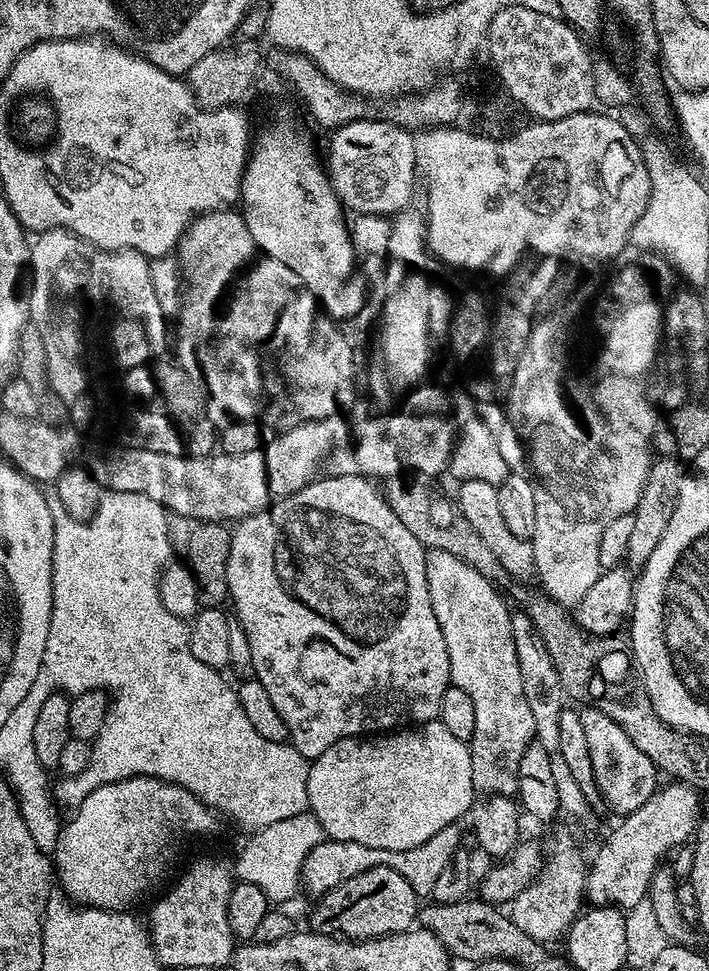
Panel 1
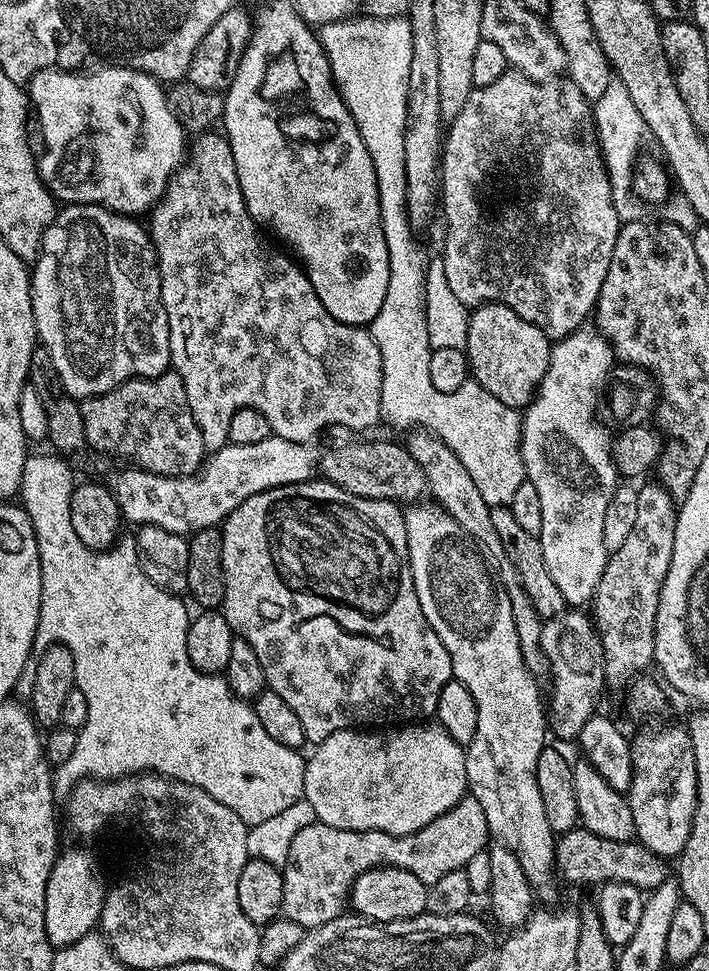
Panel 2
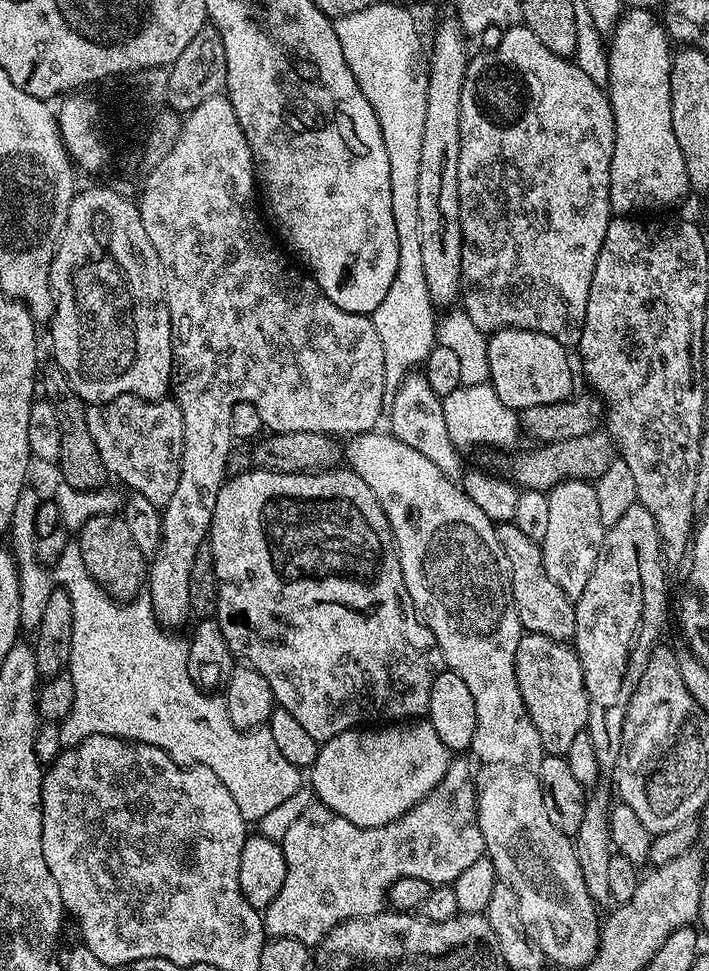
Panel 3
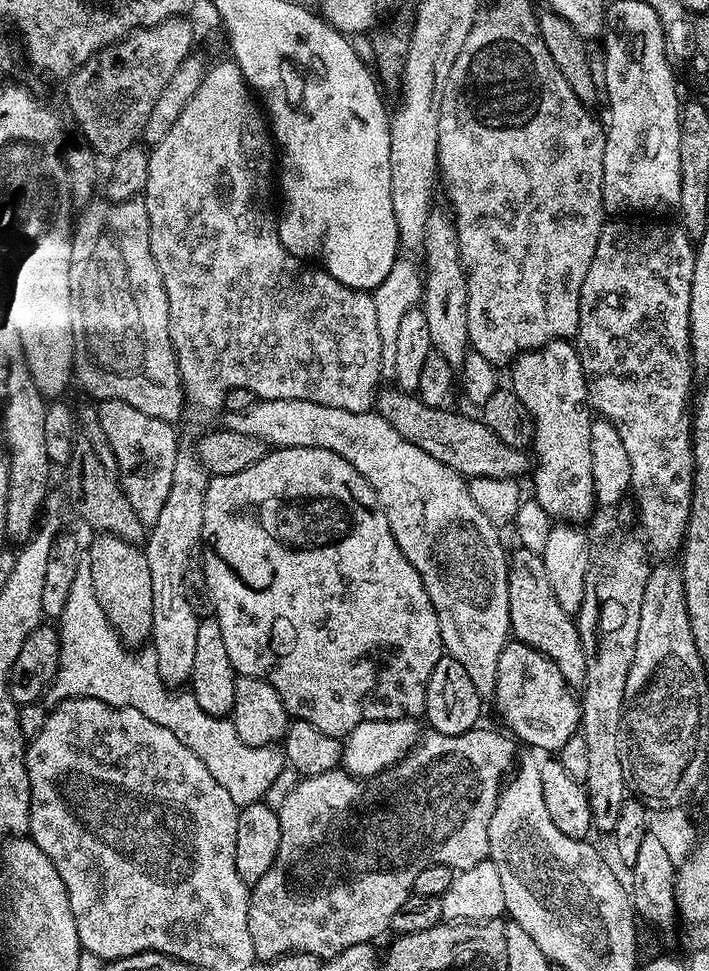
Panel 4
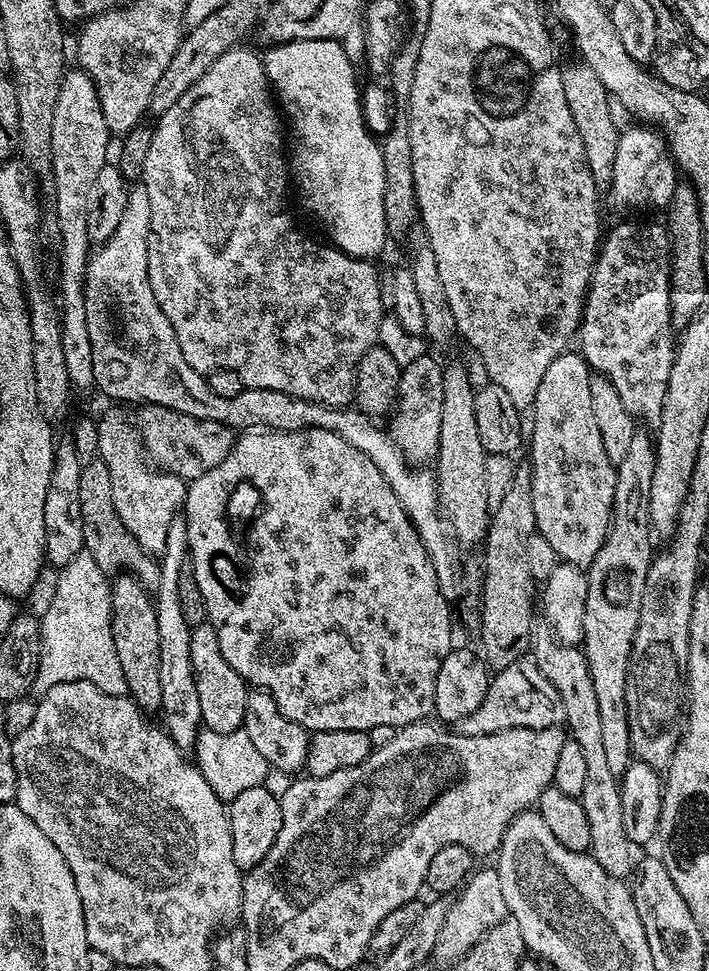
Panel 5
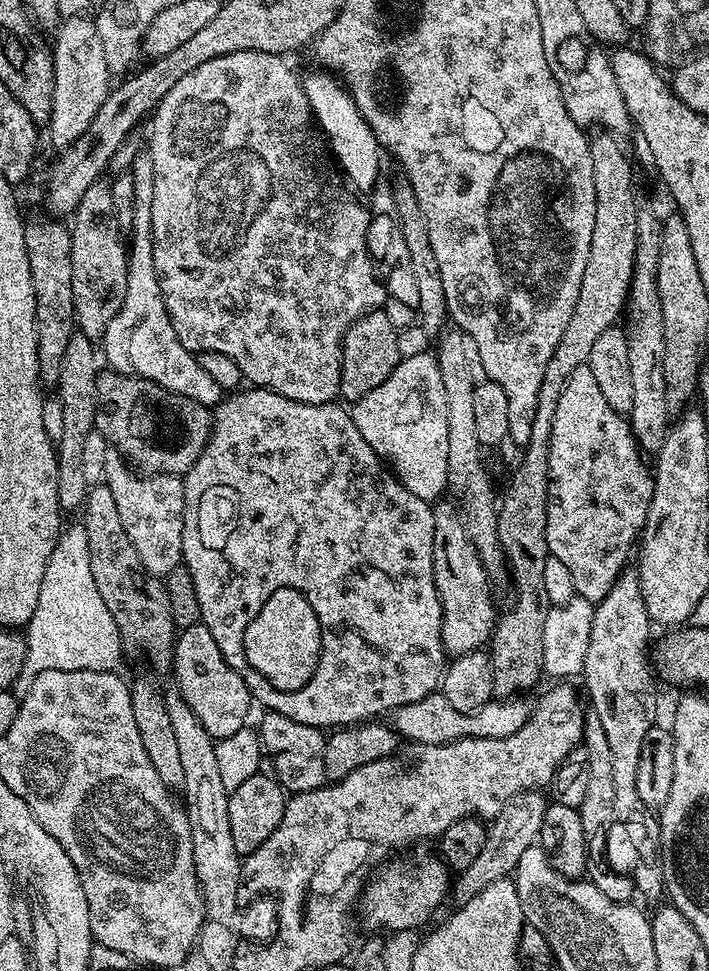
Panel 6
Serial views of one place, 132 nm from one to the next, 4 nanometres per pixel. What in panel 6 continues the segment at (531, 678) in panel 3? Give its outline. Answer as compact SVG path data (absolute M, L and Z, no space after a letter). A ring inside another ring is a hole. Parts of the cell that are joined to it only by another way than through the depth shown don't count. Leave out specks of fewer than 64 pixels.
M437 690L418 702L398 706L390 714L390 724L397 737L414 744L449 744L470 738L506 738L528 721L533 705L524 698L493 698L483 704L478 712L459 712L446 702L444 693Z

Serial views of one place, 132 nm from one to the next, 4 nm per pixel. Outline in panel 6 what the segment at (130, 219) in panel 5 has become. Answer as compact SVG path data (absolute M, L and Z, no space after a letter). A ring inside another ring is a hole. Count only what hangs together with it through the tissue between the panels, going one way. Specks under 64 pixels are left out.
M147 151L137 154L130 173L134 182L134 220L130 229L132 244L130 240L126 248L128 271L124 274L124 301L104 331L103 359L106 364L108 359L107 367L113 372L120 372L123 376L139 376L141 380L154 382L157 388L165 388L173 396L185 396L199 404L215 406L222 399L222 390L218 382L214 382L214 378L202 370L199 359L188 352L182 342L178 342L178 334L174 334L174 326L160 293L150 218L150 206L154 202L154 162Z

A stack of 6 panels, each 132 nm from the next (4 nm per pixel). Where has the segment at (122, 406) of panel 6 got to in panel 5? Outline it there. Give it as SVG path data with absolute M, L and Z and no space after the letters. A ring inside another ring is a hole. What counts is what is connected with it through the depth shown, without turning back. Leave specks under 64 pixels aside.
M157 404L139 405L137 412L140 413L135 413L134 419L136 429L140 432L144 456L161 472L169 472L171 476L191 482L202 478L206 470L214 470L214 466L218 466L218 462L230 454L234 432L222 422L194 418L190 414L182 414Z

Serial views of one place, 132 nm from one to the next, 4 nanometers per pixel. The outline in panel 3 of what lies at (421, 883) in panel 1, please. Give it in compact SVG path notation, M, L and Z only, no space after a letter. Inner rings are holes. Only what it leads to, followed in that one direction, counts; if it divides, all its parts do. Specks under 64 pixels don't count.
M456 758L449 763L442 782L422 802L414 805L406 814L394 822L377 828L354 826L346 822L326 805L314 802L286 830L284 839L286 858L286 882L278 890L278 898L263 909L262 919L265 933L272 938L294 938L309 946L323 945L338 925L348 920L365 920L367 916L379 916L388 904L388 891L402 878L422 878L433 886L451 886L458 874L467 870L478 858L485 855L482 830L476 824L474 807L474 776L468 772L464 758Z

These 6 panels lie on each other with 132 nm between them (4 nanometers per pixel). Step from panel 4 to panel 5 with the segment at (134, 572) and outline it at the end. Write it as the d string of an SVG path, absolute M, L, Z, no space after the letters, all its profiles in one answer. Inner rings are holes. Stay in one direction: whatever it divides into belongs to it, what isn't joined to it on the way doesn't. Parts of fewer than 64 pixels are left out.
M131 574L117 575L111 585L114 654L118 654L118 662L122 665L128 696L135 700L141 712L159 713L162 706L161 657L158 646L158 614L153 597L140 579Z

